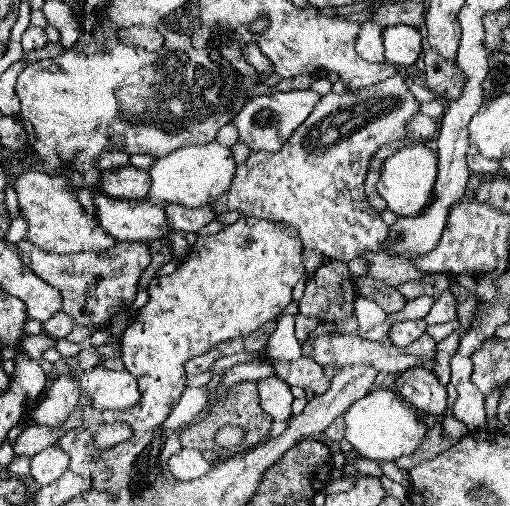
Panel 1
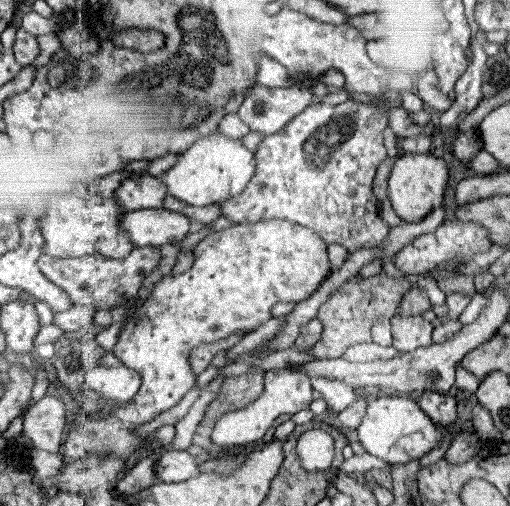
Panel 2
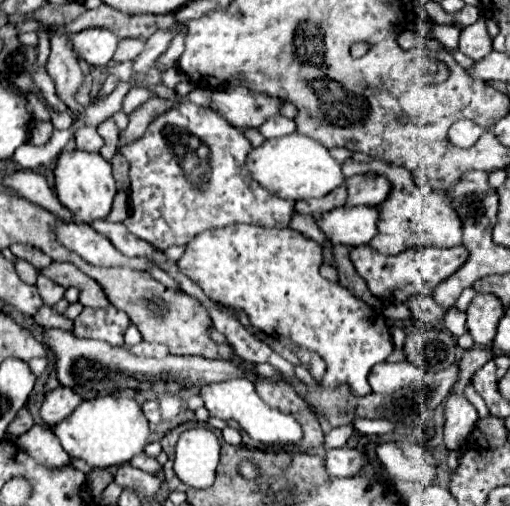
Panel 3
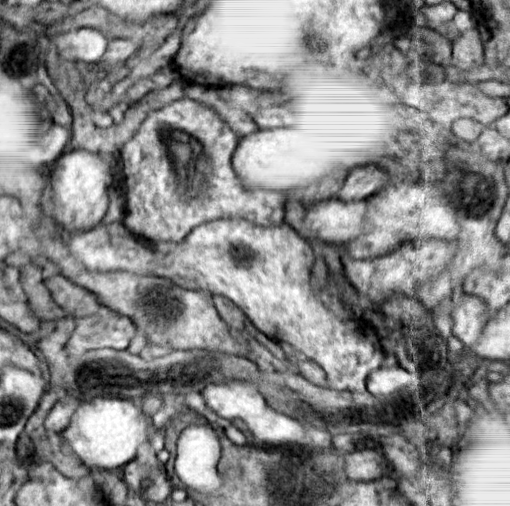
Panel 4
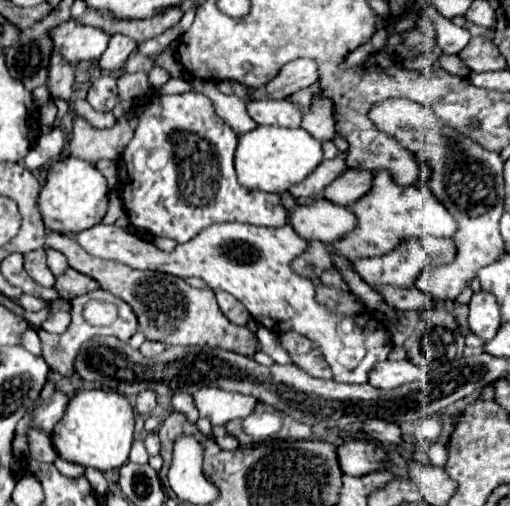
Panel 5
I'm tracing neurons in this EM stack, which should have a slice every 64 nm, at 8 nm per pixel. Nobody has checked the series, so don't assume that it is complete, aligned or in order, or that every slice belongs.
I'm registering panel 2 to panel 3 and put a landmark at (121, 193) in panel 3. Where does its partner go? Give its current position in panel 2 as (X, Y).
(387, 193)

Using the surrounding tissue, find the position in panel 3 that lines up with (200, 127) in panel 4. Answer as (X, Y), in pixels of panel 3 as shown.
(208, 132)

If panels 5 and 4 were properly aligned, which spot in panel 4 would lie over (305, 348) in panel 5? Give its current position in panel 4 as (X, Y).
(303, 355)

